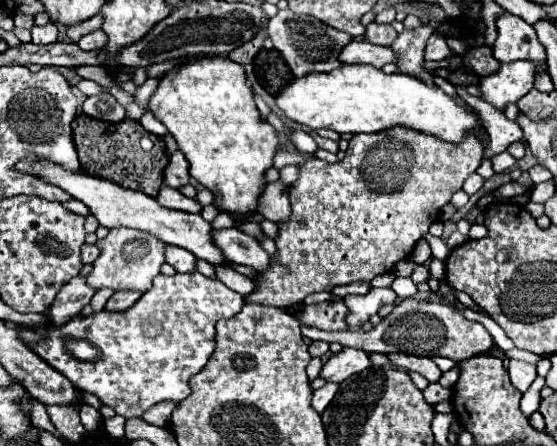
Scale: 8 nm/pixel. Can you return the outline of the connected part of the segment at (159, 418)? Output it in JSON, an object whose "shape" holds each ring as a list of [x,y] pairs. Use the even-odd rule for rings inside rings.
{"shape":[[[159,403],[159,407],[153,407],[141,419],[145,419],[147,423],[153,423],[153,425],[159,425],[159,427],[167,427],[173,407],[175,407],[175,403]]]}

